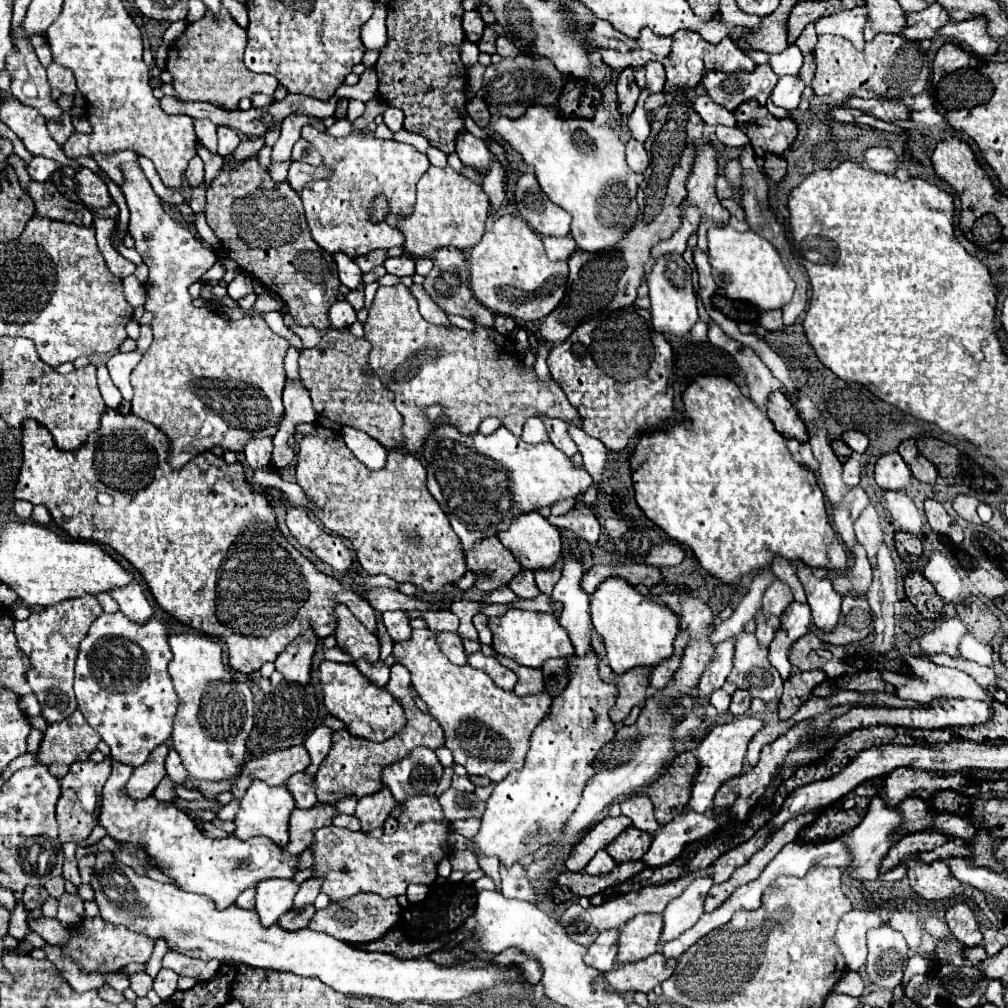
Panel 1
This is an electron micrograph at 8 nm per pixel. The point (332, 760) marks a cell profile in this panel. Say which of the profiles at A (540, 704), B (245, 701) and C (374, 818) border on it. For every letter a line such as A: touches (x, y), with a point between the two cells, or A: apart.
A: touches (406, 669)
B: apart
C: touches (372, 794)

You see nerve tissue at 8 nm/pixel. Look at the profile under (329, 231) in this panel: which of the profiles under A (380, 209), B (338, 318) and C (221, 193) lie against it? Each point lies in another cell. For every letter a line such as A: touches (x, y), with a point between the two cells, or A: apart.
A: touches (371, 201)
B: apart
C: touches (309, 231)

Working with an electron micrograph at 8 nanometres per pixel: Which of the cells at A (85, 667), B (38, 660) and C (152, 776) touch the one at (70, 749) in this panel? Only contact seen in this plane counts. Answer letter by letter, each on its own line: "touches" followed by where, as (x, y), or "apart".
A: touches (89, 723)
B: touches (64, 718)
C: apart

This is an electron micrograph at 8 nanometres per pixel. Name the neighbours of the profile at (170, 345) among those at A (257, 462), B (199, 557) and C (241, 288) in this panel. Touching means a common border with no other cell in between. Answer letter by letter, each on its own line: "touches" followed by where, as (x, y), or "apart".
A: touches (256, 438)
B: touches (167, 442)
C: apart

